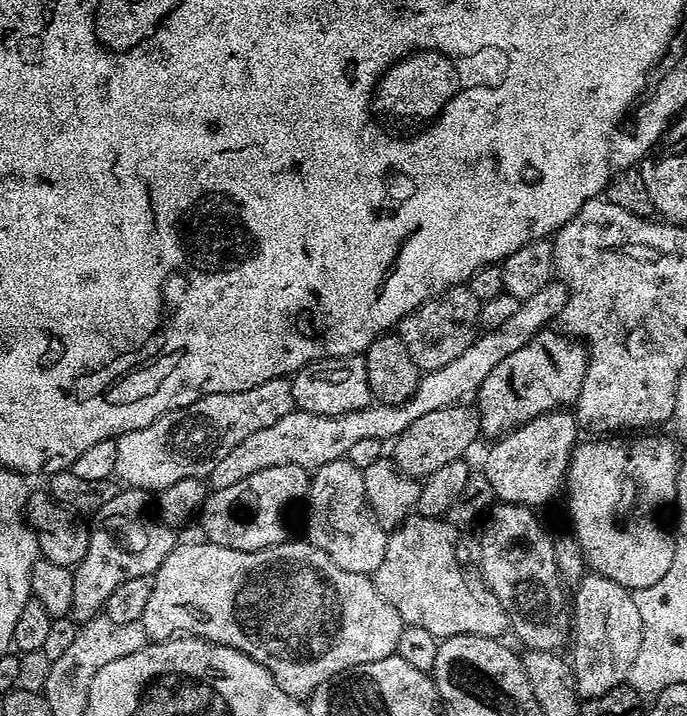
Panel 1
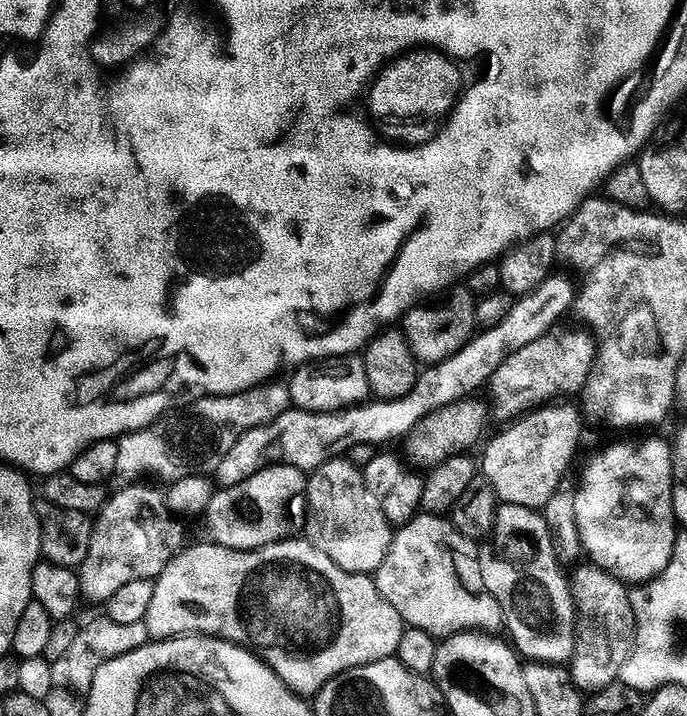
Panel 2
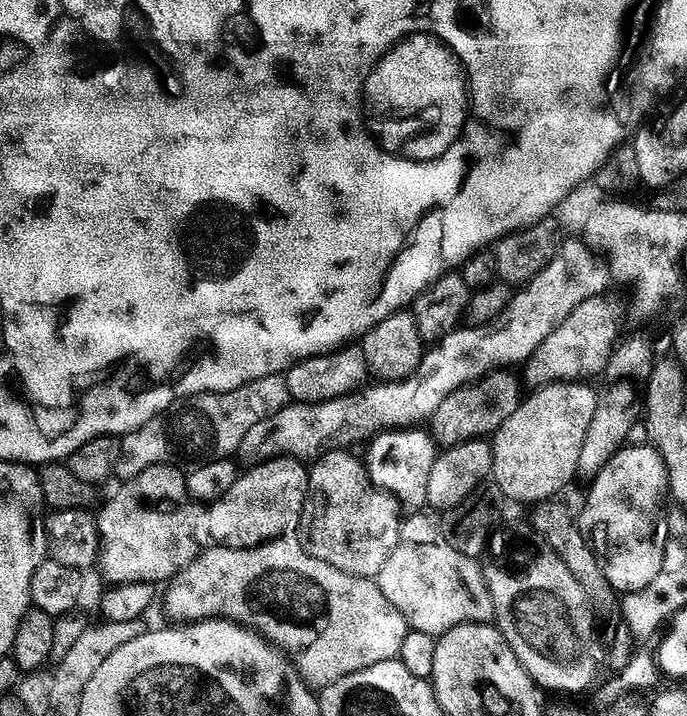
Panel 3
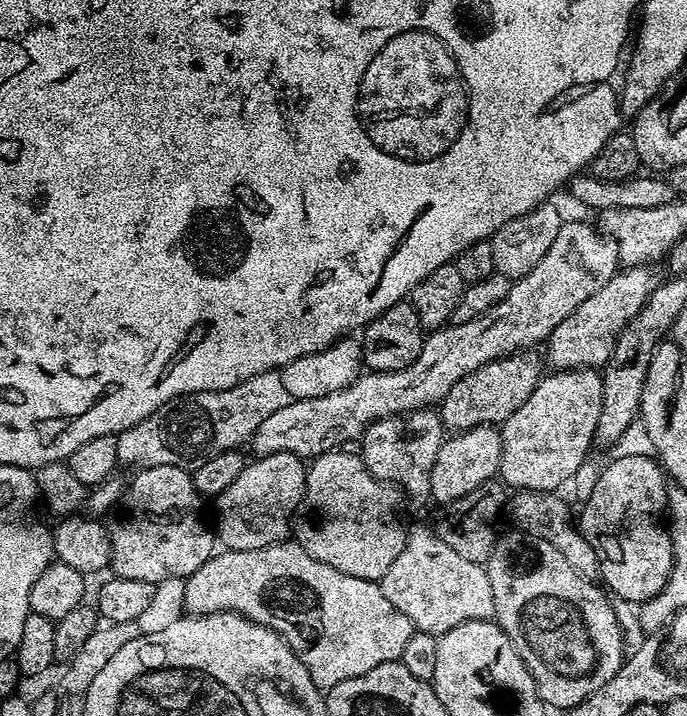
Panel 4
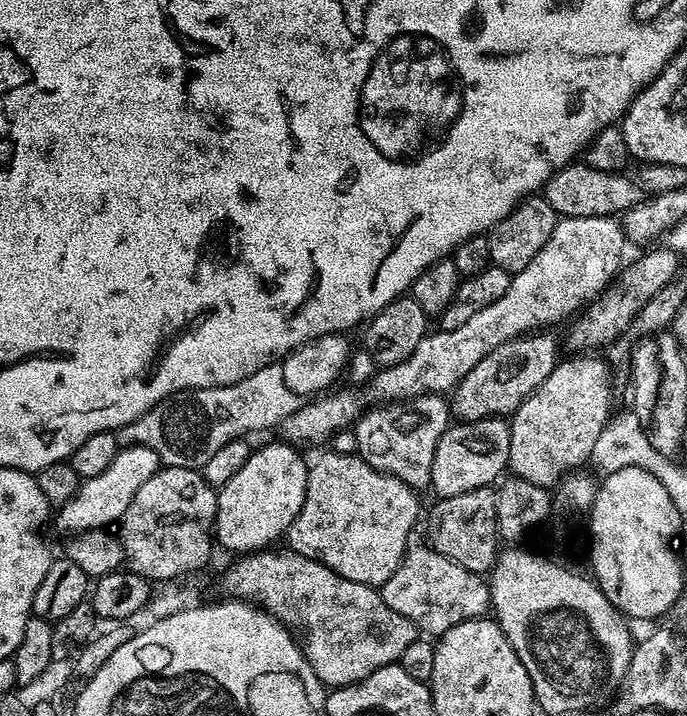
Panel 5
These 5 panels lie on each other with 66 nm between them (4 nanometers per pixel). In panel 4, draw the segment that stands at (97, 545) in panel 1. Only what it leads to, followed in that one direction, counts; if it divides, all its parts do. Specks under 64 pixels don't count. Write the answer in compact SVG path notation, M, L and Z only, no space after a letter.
M153 464L139 469L122 492L120 513L110 524L112 561L110 568L122 578L139 578L163 586L175 576L186 578L214 555L214 536L200 517L205 497L194 486L187 468Z

